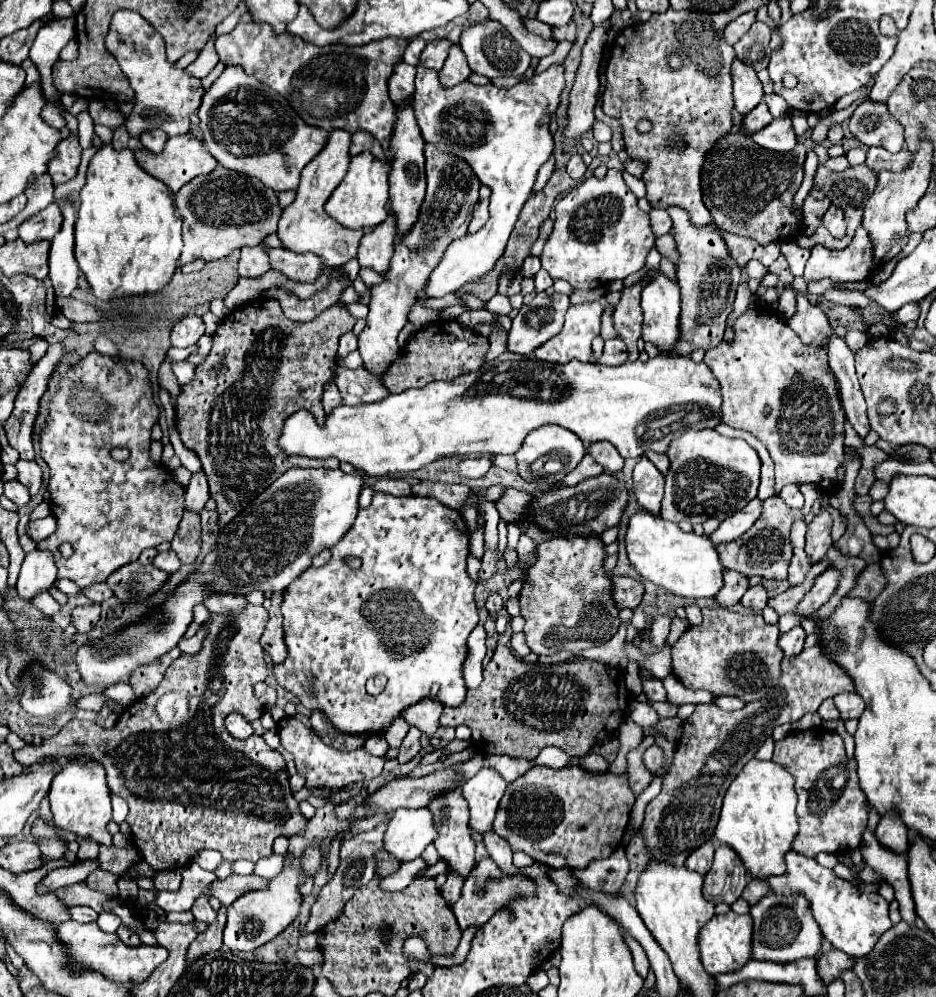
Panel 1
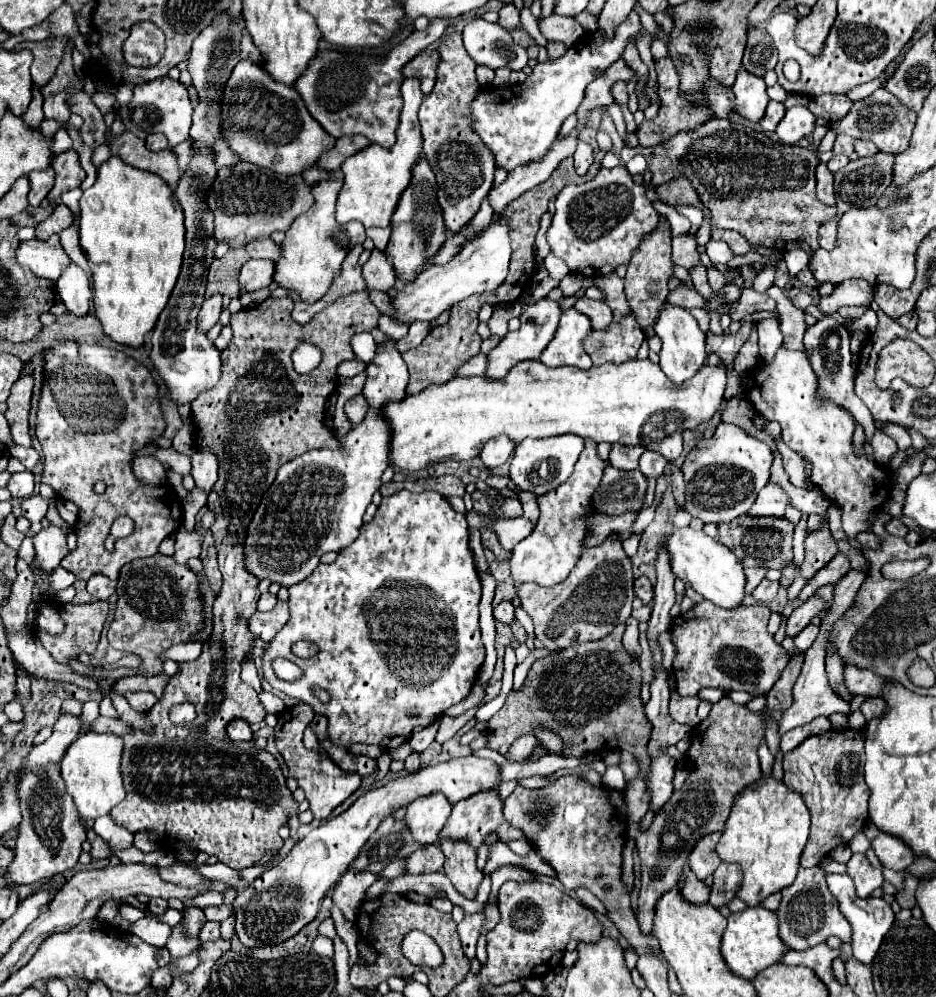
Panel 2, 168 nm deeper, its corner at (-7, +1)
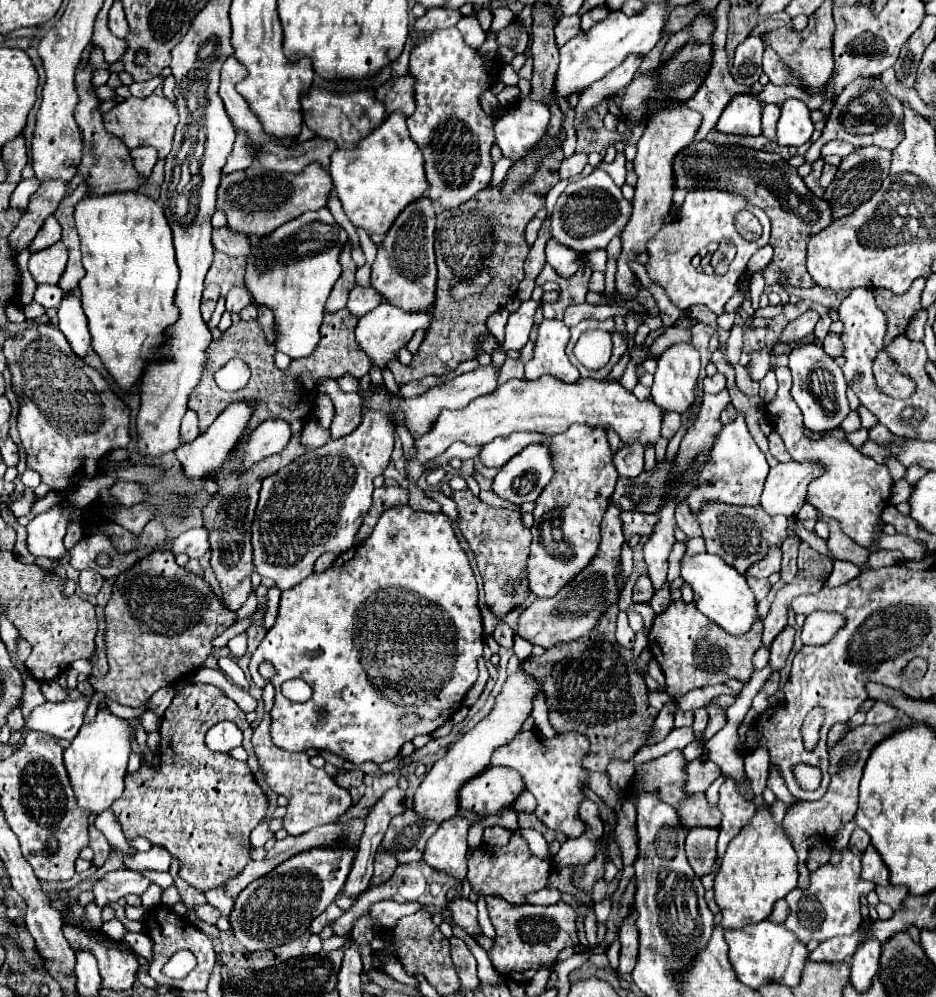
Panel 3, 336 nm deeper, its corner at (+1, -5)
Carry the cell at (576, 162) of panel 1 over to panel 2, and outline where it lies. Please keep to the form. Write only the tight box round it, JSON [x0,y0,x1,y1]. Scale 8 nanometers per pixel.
[573,142,593,176]

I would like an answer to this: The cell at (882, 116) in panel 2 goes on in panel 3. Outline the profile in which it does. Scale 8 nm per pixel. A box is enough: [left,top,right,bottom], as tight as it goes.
[805,78,903,162]

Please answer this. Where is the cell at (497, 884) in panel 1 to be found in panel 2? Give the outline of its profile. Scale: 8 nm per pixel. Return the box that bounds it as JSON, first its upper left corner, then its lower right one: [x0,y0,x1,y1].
[457,912,485,958]

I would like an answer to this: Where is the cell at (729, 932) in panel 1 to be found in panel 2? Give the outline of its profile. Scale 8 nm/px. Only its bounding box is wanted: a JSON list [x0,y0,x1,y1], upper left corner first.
[721,906,789,980]

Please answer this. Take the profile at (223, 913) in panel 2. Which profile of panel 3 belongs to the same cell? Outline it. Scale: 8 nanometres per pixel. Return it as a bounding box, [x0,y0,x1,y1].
[195,904,221,924]

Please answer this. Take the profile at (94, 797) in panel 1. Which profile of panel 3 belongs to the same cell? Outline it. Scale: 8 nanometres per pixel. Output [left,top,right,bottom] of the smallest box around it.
[63,710,133,814]

